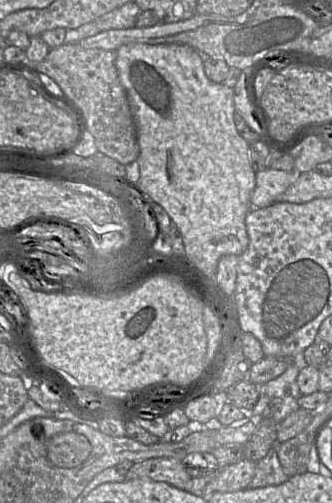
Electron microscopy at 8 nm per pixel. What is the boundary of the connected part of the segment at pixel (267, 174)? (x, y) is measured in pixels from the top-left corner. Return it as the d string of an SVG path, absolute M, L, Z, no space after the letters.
M266 168L256 172L256 185L251 195L252 208L265 208L278 199L292 185L301 173Z

